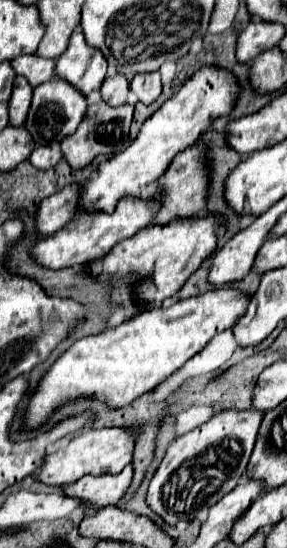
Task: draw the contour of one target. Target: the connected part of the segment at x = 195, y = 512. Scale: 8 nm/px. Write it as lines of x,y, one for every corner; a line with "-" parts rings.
225,409
213,415
207,423
177,437
163,457
165,463
161,461
149,483
147,505
167,525
177,525
179,521
193,521
205,515
207,509
221,501
221,497
225,497
225,493
229,493
243,477
257,439
261,419
263,413
255,409

